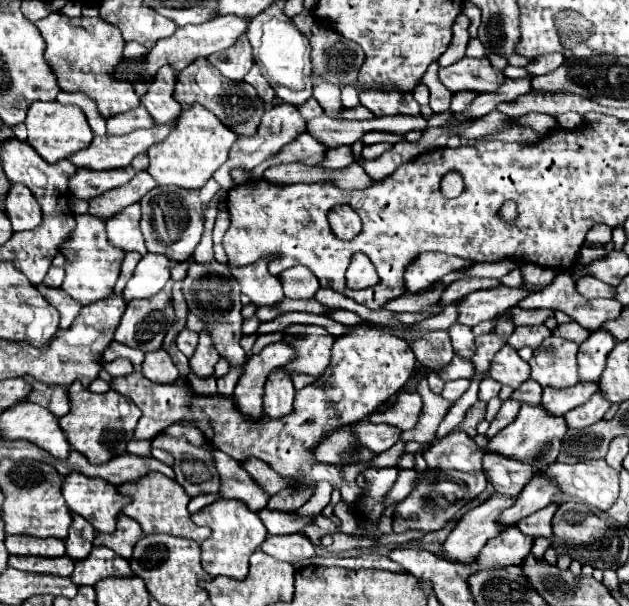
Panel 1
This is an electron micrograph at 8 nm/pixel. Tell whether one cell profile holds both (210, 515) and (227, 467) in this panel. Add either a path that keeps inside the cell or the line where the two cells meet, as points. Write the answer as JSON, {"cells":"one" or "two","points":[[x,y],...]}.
{"cells":"two","points":[[219,497],[244,501],[244,503],[254,513],[258,514]]}

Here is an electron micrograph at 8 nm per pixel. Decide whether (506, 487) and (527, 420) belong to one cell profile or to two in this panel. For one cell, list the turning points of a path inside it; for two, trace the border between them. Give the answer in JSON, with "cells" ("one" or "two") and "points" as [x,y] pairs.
{"cells":"two","points":[[485,452],[499,453],[501,456],[513,457],[513,460],[523,461],[525,464],[531,465],[533,467],[535,474]]}

